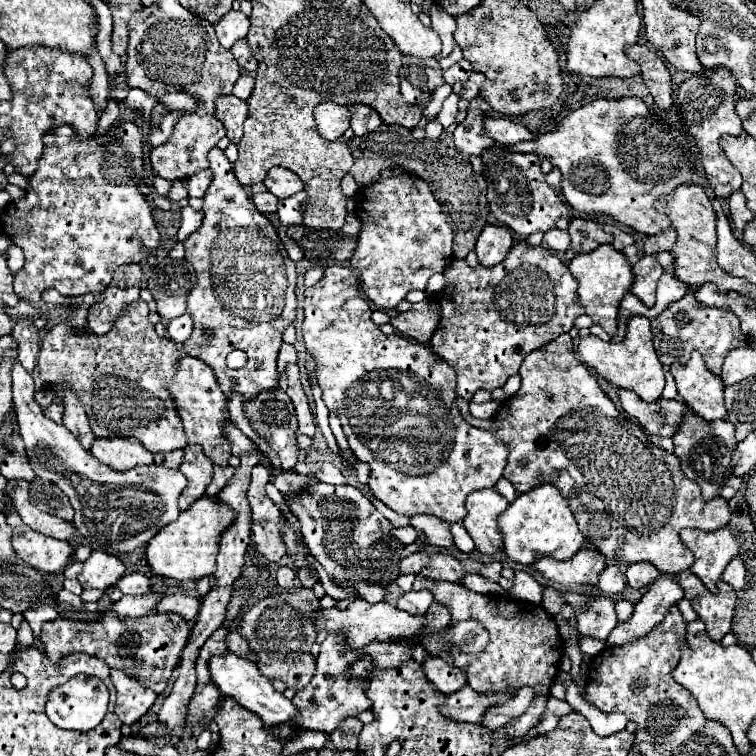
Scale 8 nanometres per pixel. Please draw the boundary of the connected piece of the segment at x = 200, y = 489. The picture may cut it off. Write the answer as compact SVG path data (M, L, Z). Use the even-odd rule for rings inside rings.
M188 446L184 460L180 464L180 472L188 478L188 486L180 494L178 506L180 510L186 510L190 504L194 504L198 498L204 496L208 484L212 482L212 470L214 464L208 460L204 450L200 446Z

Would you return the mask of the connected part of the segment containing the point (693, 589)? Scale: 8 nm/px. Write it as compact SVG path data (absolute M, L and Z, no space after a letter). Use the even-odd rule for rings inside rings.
M694 574L678 576L678 584L684 590L684 598L690 600L700 620L704 620L708 636L714 642L720 642L730 632L730 622L737 600L736 592L726 584L726 592L712 594Z

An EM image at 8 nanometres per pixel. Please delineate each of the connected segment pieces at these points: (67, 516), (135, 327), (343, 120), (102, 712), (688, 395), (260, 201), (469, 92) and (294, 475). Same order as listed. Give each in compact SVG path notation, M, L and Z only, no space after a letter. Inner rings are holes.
M38 476L30 482L30 502L48 514L60 516L64 520L72 520L74 518L74 508L68 500L68 496L52 482L40 480Z
M50 288L42 294L42 301L76 304L72 318L54 326L42 338L38 372L46 388L54 388L56 382L62 382L68 390L72 390L86 408L90 428L98 438L132 436L138 438L152 454L188 446L182 420L176 412L176 400L168 390L178 372L182 344L156 334L154 324L148 320L148 304L144 300L130 304L128 312L116 320L112 332L104 336L80 330L86 324L88 308L94 304L92 294L66 298Z
M324 102L314 108L314 118L318 122L318 132L326 140L338 140L350 128L350 112L346 106L336 102Z
M76 676L72 680L68 680L68 684L54 688L46 702L48 718L58 728L76 730L76 732L88 732L88 730L96 728L102 722L102 718L106 716L106 708L108 708L108 688L100 680L88 678L88 676Z
M692 352L690 360L688 360L684 366L670 366L670 372L672 372L674 378L676 378L678 394L688 402L688 406L692 408L694 414L702 416L706 422L726 418L726 406L724 406L724 396L722 396L722 392L724 392L724 382L720 380L720 376L712 374L712 372L706 368L700 352Z
M270 192L254 194L254 204L256 204L256 208L258 208L262 214L270 214L270 212L276 212L276 210L278 210L278 200L276 200L276 196L272 196Z
M476 72L464 82L464 90L462 90L462 94L460 94L460 104L458 104L462 114L466 114L468 104L480 94L480 88L482 88L484 82L486 82L486 76L484 76L484 74L476 74Z
M234 424L228 428L228 438L232 440L232 454L242 456L244 452L258 452L260 462L268 464L270 468L270 482L280 490L280 494L288 494L290 510L298 518L302 526L304 542L310 554L324 566L328 576L336 586L346 582L352 584L376 584L376 586L390 586L396 584L400 576L400 550L406 548L398 542L390 532L394 524L386 520L372 502L354 486L334 486L334 484L316 484L312 488L302 486L304 476L296 470L282 470L276 468L266 452L258 448L248 436L244 436ZM296 490L302 494L300 500Z

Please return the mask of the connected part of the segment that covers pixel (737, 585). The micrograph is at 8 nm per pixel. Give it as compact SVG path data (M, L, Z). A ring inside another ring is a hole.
M732 558L732 560L728 562L724 574L722 574L722 580L728 582L728 584L738 592L738 590L742 590L744 584L746 584L744 578L746 578L746 566L744 566L744 562L742 562L740 558Z

